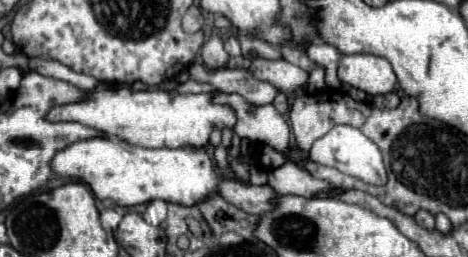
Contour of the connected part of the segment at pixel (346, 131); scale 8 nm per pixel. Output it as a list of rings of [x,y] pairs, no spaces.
[[[334,126],[326,136],[322,136],[320,140],[314,142],[314,146],[310,150],[310,158],[318,164],[332,166],[344,174],[360,178],[368,184],[386,184],[386,170],[384,170],[382,154],[380,154],[378,146],[354,126]]]

